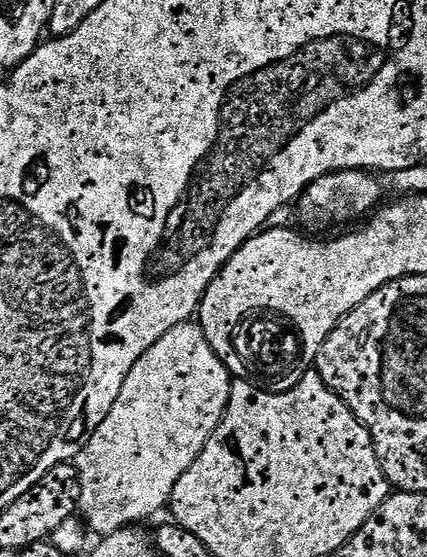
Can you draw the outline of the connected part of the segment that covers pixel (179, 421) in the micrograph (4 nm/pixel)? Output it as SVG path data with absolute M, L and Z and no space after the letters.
M195 322L173 326L173 330L141 354L133 370L129 370L121 394L117 394L117 402L113 402L113 410L109 410L105 422L97 426L77 457L81 486L78 511L92 533L99 532L100 537L111 536L117 530L138 525L143 522L139 520L147 520L154 512L168 507L173 486L181 474L193 466L205 442L209 442L223 421L232 383L233 374L224 366L223 360L217 358L213 346L209 346Z

